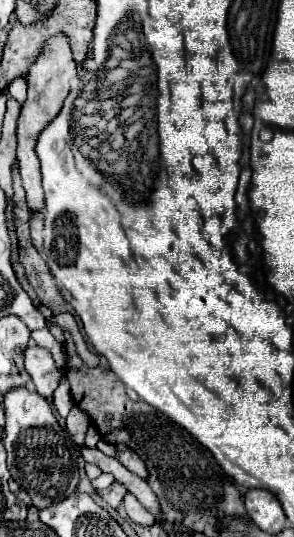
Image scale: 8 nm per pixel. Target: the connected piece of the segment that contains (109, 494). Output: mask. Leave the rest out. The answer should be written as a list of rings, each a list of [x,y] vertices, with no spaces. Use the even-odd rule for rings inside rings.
[[[114,482],[112,486],[104,488],[104,490],[96,490],[96,494],[110,506],[110,508],[118,508],[118,504],[122,502],[124,494],[126,494],[126,488],[120,486],[118,482]]]

